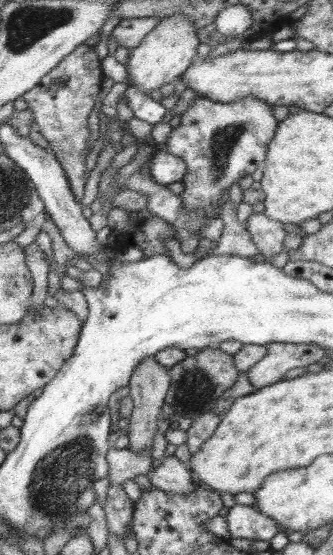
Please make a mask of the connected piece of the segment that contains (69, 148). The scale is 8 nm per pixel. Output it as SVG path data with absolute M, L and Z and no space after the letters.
M81 43L72 53L67 54L49 74L32 90L23 94L22 99L27 102L34 113L34 121L38 132L46 138L48 150L61 164L69 180L69 188L75 200L81 203L88 180L86 160L90 153L89 116L93 112L102 89L103 71L95 48Z

